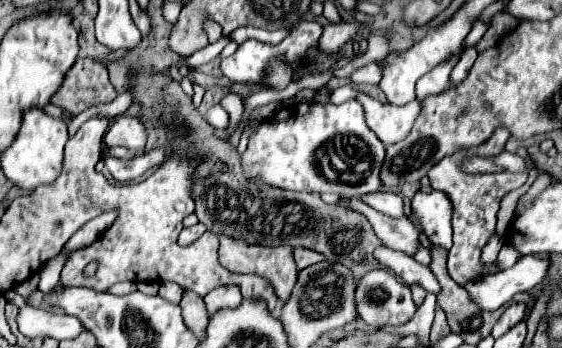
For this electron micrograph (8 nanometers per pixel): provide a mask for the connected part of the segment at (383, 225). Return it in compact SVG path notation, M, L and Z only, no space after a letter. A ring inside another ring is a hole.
M343 199L341 205L351 207L355 211L361 211L369 223L373 225L377 237L391 249L395 251L403 251L407 255L413 255L417 251L417 243L419 243L419 231L413 227L413 223L403 217L403 219L393 219L389 215L383 215L379 211L375 211L371 205L363 203L361 199Z

